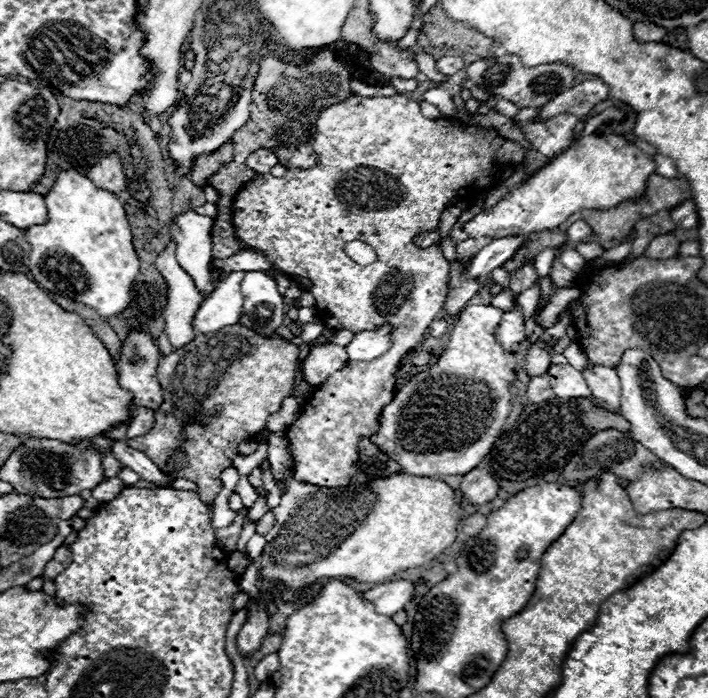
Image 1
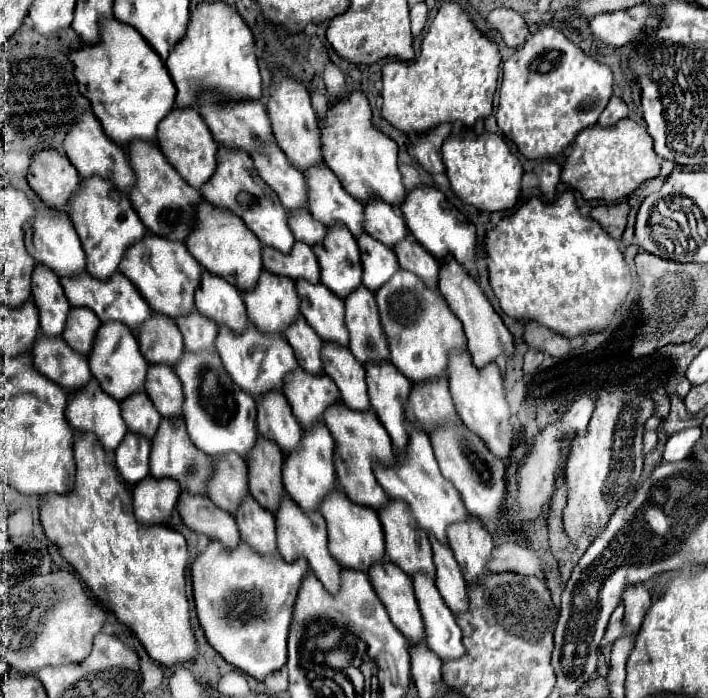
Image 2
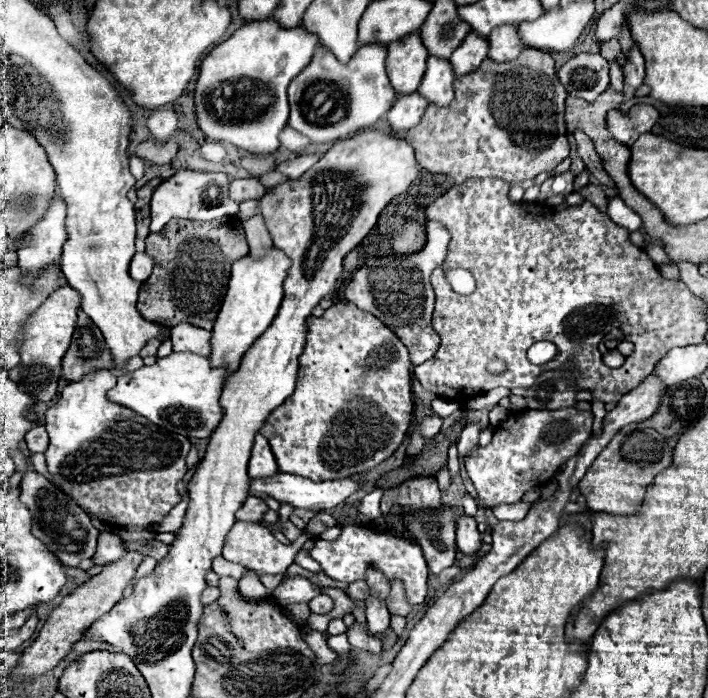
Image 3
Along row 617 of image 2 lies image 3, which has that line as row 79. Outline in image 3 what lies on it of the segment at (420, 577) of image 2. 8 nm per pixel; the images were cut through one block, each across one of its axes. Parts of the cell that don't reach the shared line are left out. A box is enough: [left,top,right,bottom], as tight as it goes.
[418,58,454,106]

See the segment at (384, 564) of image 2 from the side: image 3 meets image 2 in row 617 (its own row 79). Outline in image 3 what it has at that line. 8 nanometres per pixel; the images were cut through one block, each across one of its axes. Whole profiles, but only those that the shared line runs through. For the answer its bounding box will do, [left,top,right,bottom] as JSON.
[386,32,428,96]

